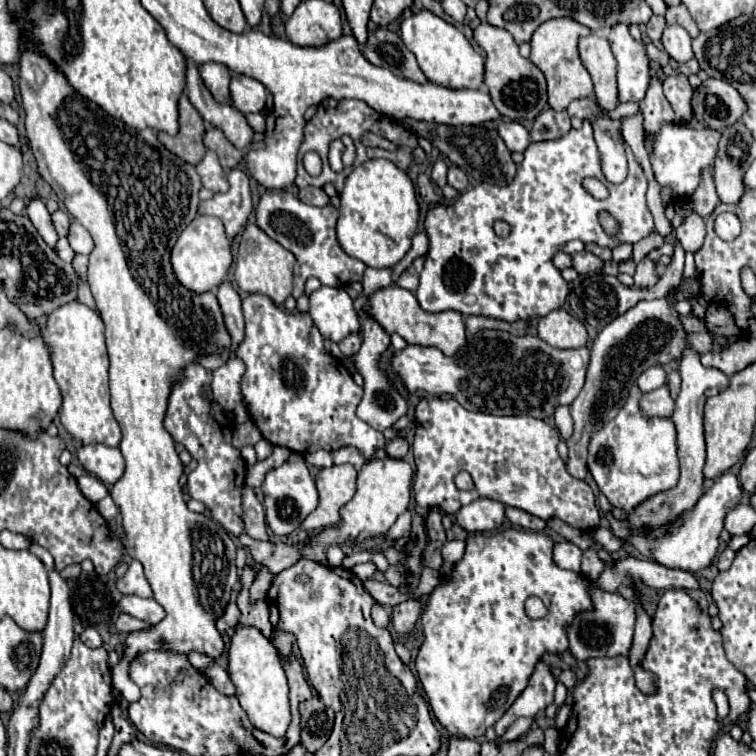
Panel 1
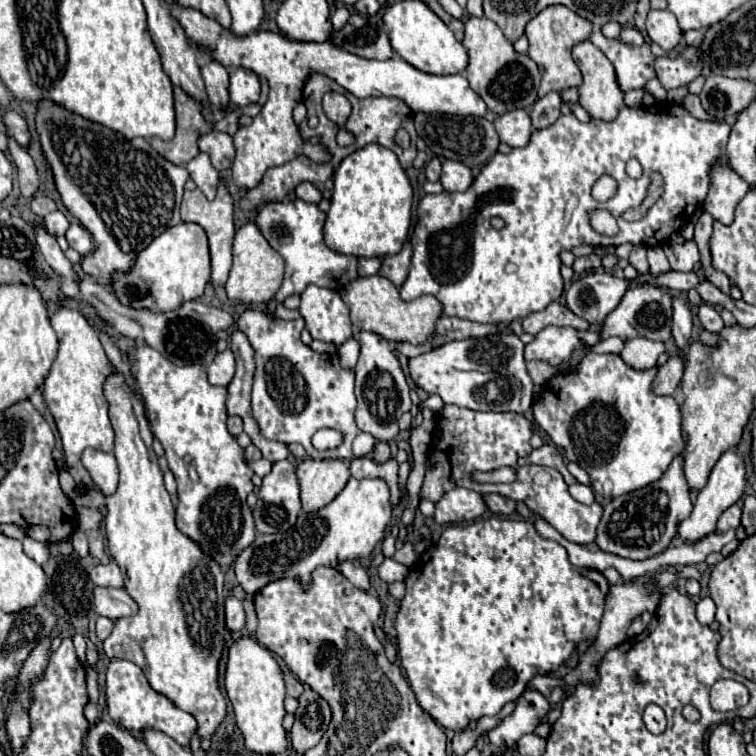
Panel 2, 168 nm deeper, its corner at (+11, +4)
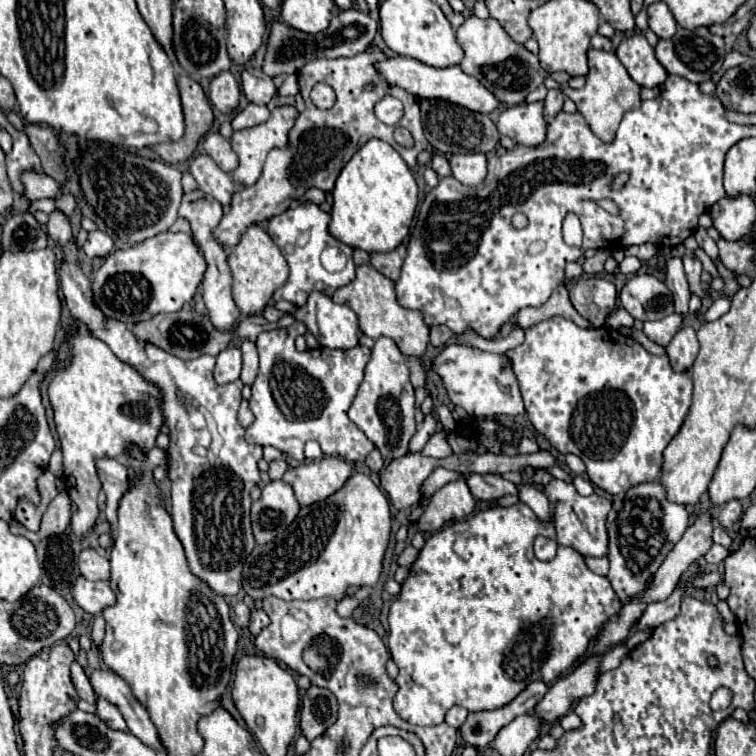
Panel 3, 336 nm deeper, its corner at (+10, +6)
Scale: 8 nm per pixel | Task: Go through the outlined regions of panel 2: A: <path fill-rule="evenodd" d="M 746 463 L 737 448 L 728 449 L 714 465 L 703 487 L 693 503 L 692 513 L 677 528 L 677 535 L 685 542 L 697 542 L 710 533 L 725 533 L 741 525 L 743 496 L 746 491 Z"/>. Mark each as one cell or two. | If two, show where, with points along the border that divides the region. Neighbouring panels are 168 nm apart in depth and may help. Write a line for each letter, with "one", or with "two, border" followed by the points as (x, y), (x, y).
A: two, border (739, 503), (732, 504), (717, 519), (717, 531)

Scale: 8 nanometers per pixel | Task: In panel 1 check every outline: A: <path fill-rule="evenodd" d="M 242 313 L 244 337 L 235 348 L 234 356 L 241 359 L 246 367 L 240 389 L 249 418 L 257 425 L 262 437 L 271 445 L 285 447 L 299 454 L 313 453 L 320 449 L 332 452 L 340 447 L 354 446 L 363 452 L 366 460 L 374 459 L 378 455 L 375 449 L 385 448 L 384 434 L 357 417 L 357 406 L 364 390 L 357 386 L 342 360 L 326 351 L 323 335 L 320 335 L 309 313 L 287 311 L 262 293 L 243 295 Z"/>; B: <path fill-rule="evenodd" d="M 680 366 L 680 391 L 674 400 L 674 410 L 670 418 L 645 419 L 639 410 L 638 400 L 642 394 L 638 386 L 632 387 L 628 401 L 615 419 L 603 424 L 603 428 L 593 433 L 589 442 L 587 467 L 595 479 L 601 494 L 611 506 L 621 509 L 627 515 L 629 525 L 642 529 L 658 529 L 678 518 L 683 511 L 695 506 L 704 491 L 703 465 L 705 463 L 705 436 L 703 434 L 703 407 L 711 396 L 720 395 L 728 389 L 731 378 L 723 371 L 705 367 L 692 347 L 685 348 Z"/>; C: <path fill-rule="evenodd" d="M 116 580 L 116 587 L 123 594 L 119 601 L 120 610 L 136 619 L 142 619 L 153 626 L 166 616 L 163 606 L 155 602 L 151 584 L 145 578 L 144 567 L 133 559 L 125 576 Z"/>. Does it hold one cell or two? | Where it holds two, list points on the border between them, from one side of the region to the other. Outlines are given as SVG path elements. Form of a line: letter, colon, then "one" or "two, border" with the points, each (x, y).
A: one
B: two, border (670, 417), (676, 431), (677, 481), (669, 490), (657, 492), (640, 502), (627, 515)
C: two, border (123, 596), (126, 594), (137, 594), (139, 596), (152, 597)

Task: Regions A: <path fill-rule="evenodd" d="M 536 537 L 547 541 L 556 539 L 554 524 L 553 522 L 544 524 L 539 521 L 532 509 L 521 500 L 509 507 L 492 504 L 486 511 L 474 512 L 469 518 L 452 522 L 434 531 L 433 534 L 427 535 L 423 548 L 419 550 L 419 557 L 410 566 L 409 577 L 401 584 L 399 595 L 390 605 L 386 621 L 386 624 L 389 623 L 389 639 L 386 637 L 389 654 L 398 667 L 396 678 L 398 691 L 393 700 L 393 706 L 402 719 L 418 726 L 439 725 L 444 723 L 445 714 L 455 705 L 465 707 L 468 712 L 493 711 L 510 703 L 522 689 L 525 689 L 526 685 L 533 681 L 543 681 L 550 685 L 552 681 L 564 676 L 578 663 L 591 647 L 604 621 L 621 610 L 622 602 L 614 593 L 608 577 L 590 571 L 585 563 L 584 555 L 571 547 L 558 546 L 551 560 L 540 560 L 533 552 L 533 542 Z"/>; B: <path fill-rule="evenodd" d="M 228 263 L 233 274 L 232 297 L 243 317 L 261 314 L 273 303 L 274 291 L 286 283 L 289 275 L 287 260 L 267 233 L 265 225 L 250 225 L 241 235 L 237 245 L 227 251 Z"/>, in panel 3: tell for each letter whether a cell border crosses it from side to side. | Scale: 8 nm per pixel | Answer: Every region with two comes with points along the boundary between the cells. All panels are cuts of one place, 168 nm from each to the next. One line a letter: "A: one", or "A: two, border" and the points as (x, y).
A: one
B: one

